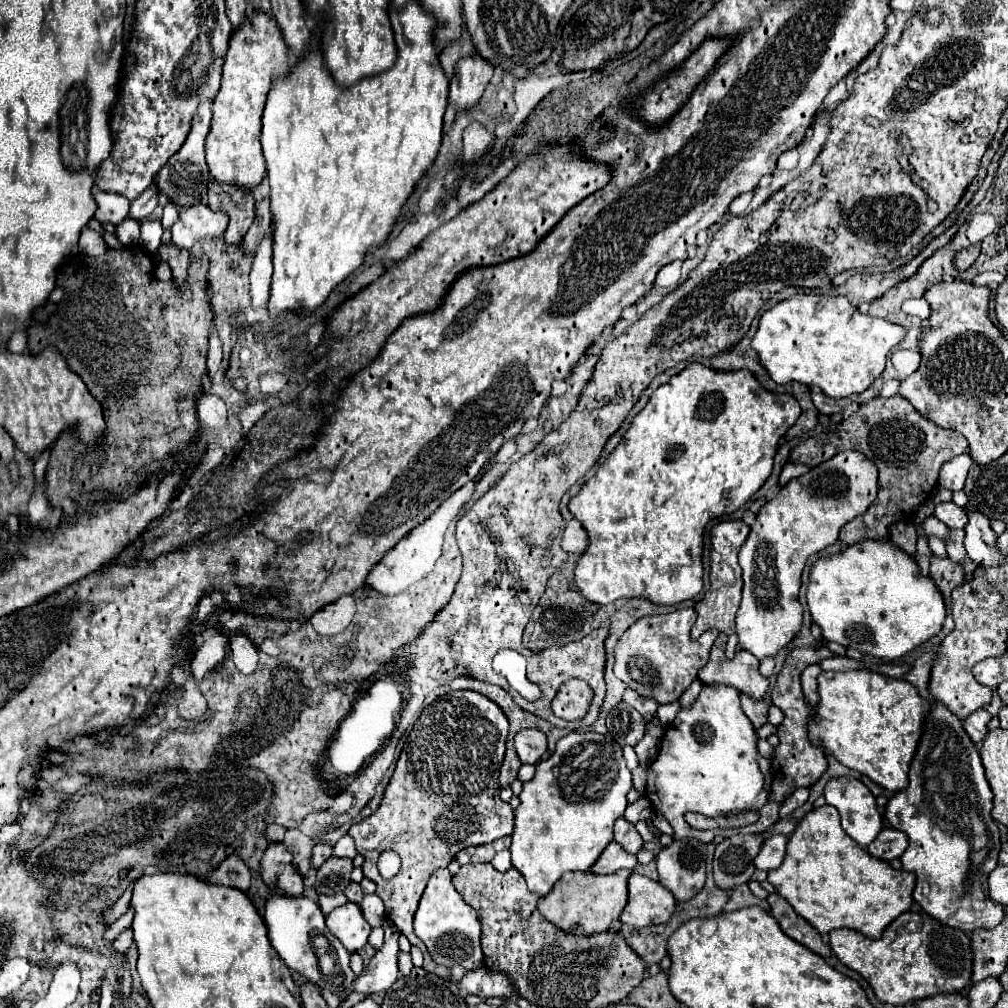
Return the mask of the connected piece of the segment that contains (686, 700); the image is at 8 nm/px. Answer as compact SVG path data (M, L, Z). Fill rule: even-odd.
M695 679L695 681L691 683L691 687L681 695L681 699L679 699L681 707L691 707L691 705L693 705L693 701L695 701L695 697L699 695L701 687L703 687L703 683L699 683L699 679Z

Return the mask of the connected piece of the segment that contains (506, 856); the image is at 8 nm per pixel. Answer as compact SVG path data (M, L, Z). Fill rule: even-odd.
M503 849L503 851L499 851L495 857L493 857L493 867L497 869L497 871L507 871L509 867L511 867L511 853L509 853L509 849Z

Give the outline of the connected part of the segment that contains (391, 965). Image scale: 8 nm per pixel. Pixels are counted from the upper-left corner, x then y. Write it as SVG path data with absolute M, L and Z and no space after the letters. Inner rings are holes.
M389 919L383 921L385 929L385 941L383 947L373 955L369 965L363 969L361 975L357 975L353 981L353 989L359 993L375 995L387 991L397 979L399 979L399 931L391 925Z

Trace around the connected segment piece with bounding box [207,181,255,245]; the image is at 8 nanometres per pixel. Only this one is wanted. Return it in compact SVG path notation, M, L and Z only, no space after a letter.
M211 181L207 195L211 209L229 215L229 227L225 231L227 245L239 245L255 219L253 195L239 195L235 187L219 187L215 181Z

